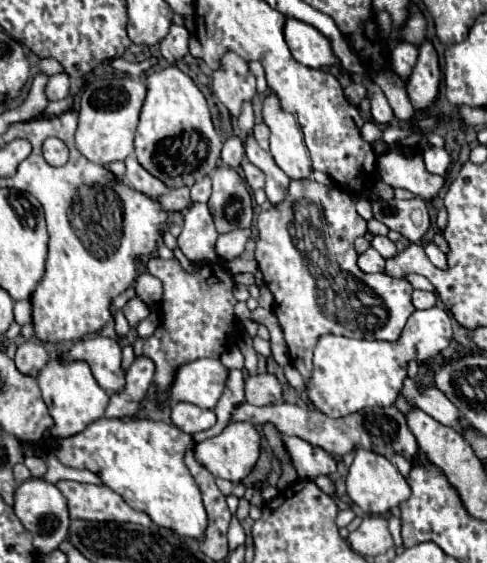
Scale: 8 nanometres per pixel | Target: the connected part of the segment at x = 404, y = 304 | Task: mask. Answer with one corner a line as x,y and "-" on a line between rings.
291,181
287,199
275,205
267,213
257,217
259,241
255,249
255,259
259,271
263,273
265,285
275,297
279,307
273,307
279,325
285,333
285,343
291,353
293,367
305,377
313,371
313,349
321,335
345,335
353,339
383,339
397,341
409,315
415,311
411,303
413,287
407,279
393,279
387,275
365,275
357,267
357,253
353,241
367,233
367,221
355,211
355,201
349,193
337,187
325,187
317,181

